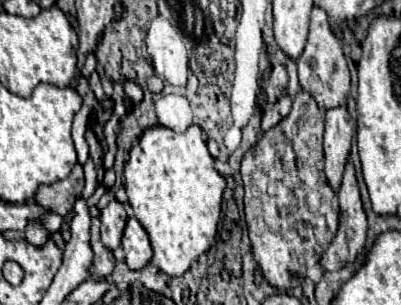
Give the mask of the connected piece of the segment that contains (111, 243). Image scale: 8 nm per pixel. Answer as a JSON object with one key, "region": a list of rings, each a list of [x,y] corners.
{"region":[[[117,199],[109,201],[109,205],[101,211],[99,219],[101,219],[101,241],[109,251],[115,251],[121,243],[121,235],[127,221],[123,203]]]}

